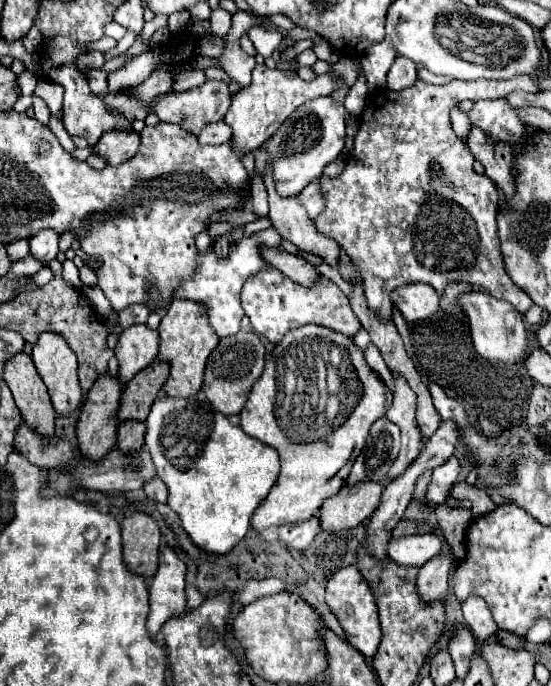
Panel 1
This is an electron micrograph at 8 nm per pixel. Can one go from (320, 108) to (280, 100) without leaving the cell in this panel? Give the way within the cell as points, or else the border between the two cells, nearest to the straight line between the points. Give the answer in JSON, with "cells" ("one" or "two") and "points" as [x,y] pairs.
{"cells":"two","points":[[253,153],[268,141],[268,138],[278,130],[279,125],[296,108],[305,104],[308,100],[331,96]]}

